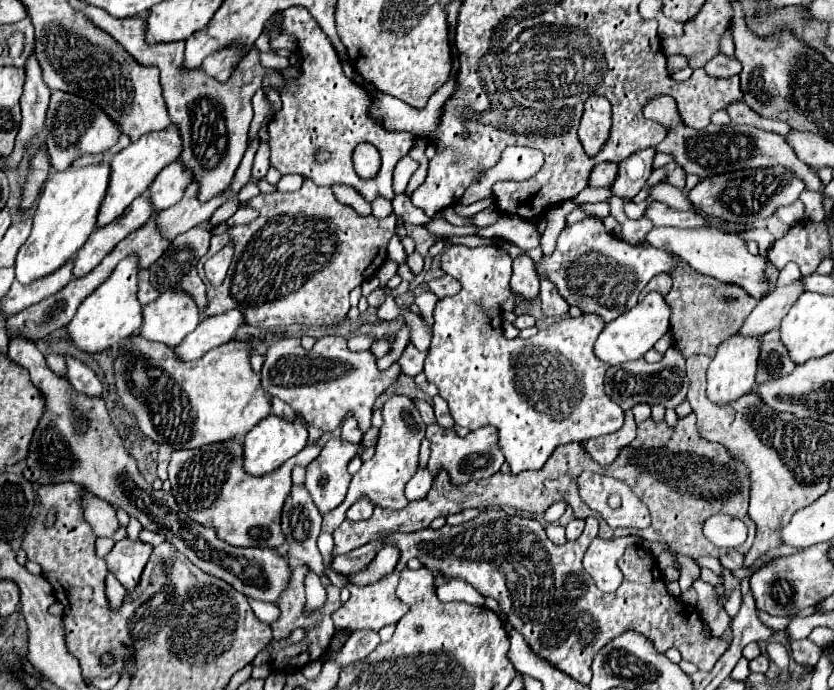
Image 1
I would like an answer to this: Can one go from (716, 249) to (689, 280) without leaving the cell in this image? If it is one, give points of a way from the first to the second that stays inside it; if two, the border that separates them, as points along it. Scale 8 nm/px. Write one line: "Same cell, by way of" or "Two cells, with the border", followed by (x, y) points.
Two cells, with the border (679, 260), (685, 261), (689, 268), (702, 275), (713, 277), (722, 283), (742, 287), (748, 295), (758, 300)

